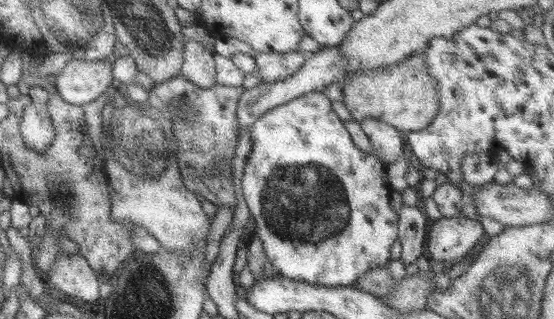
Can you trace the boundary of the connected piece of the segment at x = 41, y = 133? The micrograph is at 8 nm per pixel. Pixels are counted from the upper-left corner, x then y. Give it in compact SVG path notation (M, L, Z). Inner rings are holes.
M31 86L29 98L31 101L23 108L19 131L27 147L38 152L52 143L56 138L54 125L47 111L48 91L39 86Z

